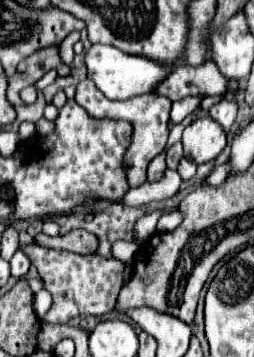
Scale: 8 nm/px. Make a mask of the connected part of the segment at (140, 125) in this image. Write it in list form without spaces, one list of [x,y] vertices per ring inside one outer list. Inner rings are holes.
[[[85,78],[77,84],[77,94],[75,94],[77,104],[81,104],[91,118],[103,120],[125,120],[133,126],[131,132],[131,142],[125,150],[125,158],[123,158],[123,170],[127,176],[127,182],[131,188],[141,186],[147,180],[147,166],[149,162],[159,156],[167,144],[167,136],[169,136],[169,110],[171,110],[171,100],[157,96],[157,94],[141,94],[137,98],[127,98],[127,100],[109,100],[107,96],[103,96],[93,80]]]

